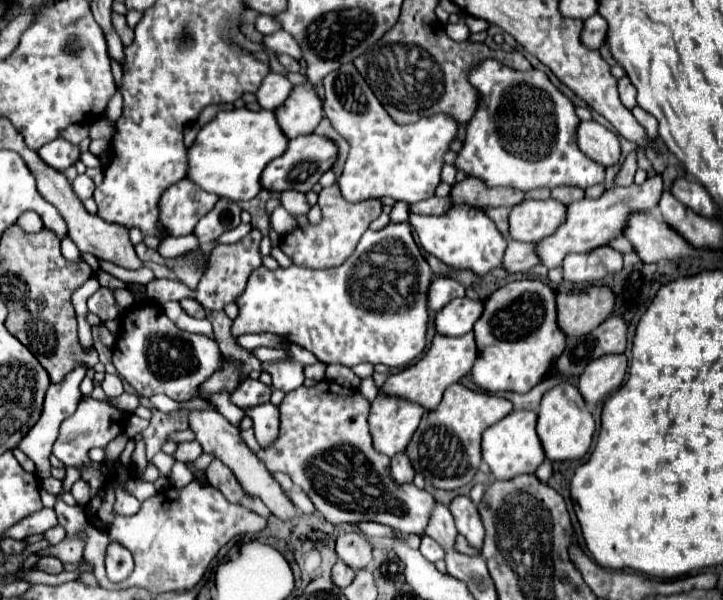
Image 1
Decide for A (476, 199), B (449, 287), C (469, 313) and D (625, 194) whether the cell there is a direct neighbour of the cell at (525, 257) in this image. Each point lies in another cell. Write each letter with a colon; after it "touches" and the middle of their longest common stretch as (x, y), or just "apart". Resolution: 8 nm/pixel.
A: apart
B: apart
C: apart
D: touches (535, 254)

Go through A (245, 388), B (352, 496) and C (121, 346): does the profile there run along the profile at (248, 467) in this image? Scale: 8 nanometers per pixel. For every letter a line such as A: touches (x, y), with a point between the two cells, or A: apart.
A: apart
B: touches (262, 462)
C: touches (226, 419)

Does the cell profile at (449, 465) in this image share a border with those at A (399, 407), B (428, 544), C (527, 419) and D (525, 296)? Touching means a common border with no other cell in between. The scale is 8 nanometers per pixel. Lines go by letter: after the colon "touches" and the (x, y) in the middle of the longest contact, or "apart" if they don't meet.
A: touches (414, 431)
B: apart
C: touches (485, 429)
D: touches (489, 392)

